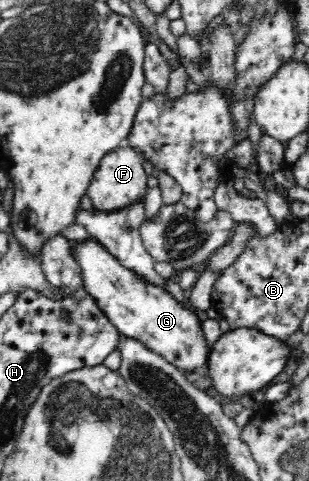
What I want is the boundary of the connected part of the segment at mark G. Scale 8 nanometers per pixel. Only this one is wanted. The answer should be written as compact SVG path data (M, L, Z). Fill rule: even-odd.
M94 238L74 243L74 246L84 275L84 289L100 305L120 335L142 341L168 364L191 377L193 372L204 372L207 376L212 344L206 339L203 323L194 309L180 304L170 292L124 268Z

